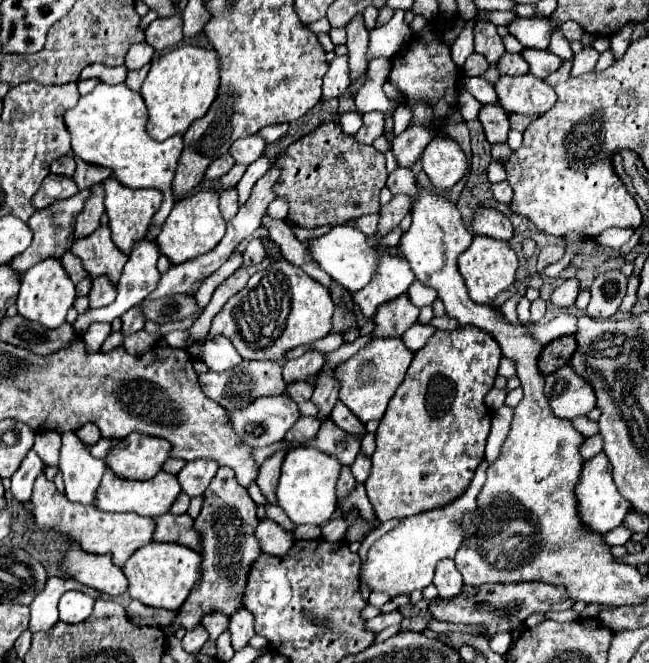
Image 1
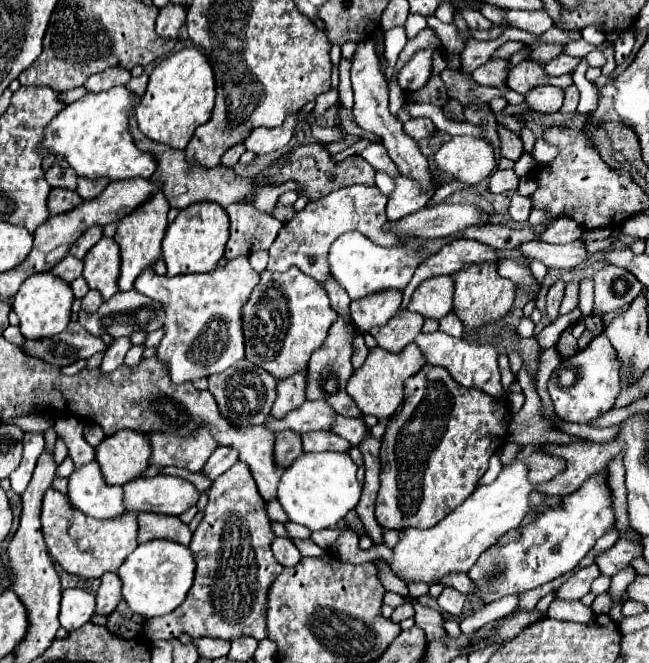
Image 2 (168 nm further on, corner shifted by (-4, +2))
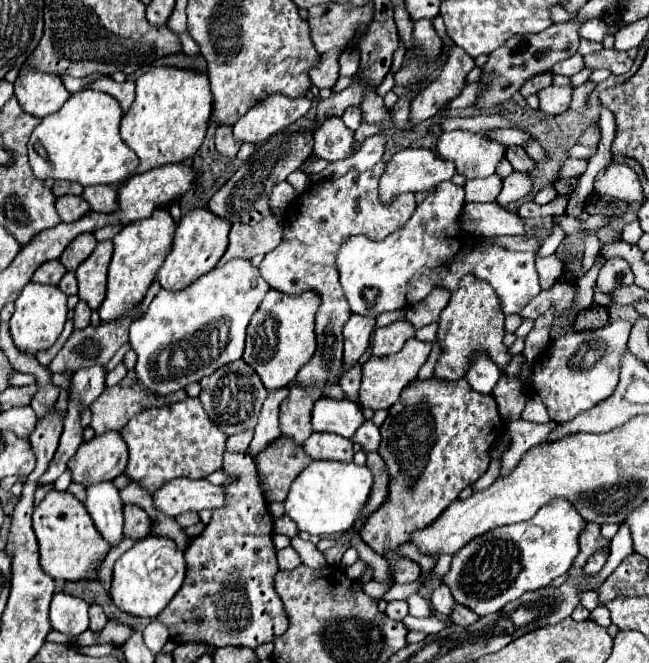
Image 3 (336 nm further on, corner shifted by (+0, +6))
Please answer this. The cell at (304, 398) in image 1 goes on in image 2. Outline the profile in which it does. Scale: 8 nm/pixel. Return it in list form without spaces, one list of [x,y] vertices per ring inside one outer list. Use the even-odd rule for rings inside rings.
[[[344,416],[336,418],[336,430],[334,432],[338,436],[346,438],[352,446],[358,446],[370,434],[370,430],[364,426],[362,418],[344,418]]]

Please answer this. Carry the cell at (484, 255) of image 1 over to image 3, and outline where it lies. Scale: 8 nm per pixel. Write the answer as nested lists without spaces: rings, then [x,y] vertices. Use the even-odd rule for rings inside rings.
[[[466,274],[460,280],[460,286],[452,292],[448,306],[442,310],[438,324],[440,324],[438,342],[440,342],[442,354],[434,370],[436,378],[460,380],[468,368],[468,358],[476,350],[486,350],[502,370],[510,364],[512,356],[506,352],[502,344],[502,338],[506,332],[504,332],[504,314],[500,314],[500,298],[496,298],[496,292],[492,290],[490,284],[476,280],[476,276]]]

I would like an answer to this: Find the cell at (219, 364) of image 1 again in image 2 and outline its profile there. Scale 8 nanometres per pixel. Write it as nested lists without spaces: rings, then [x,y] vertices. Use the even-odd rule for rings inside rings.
[[[248,258],[230,260],[226,266],[220,266],[208,274],[188,274],[188,276],[156,276],[154,270],[144,270],[136,278],[134,288],[144,296],[162,304],[166,312],[164,336],[156,348],[156,358],[168,366],[172,384],[194,382],[198,378],[208,378],[210,374],[230,368],[234,362],[244,358],[244,334],[242,334],[242,306],[250,300],[252,290],[260,282],[260,274],[252,270]]]

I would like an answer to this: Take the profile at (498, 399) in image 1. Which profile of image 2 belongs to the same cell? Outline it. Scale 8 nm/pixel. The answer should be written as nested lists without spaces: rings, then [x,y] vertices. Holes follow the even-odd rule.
[[[432,332],[432,334],[418,334],[416,344],[420,346],[422,354],[426,356],[428,364],[442,366],[450,372],[450,376],[466,388],[478,388],[494,398],[506,398],[502,386],[500,386],[500,370],[498,370],[498,348],[496,344],[470,344],[464,338],[454,338],[444,332]]]

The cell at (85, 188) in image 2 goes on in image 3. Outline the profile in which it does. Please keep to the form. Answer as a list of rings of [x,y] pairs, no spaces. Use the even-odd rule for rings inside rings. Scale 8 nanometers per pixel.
[[[88,186],[82,198],[98,212],[112,212],[116,208],[116,190],[112,186]]]

